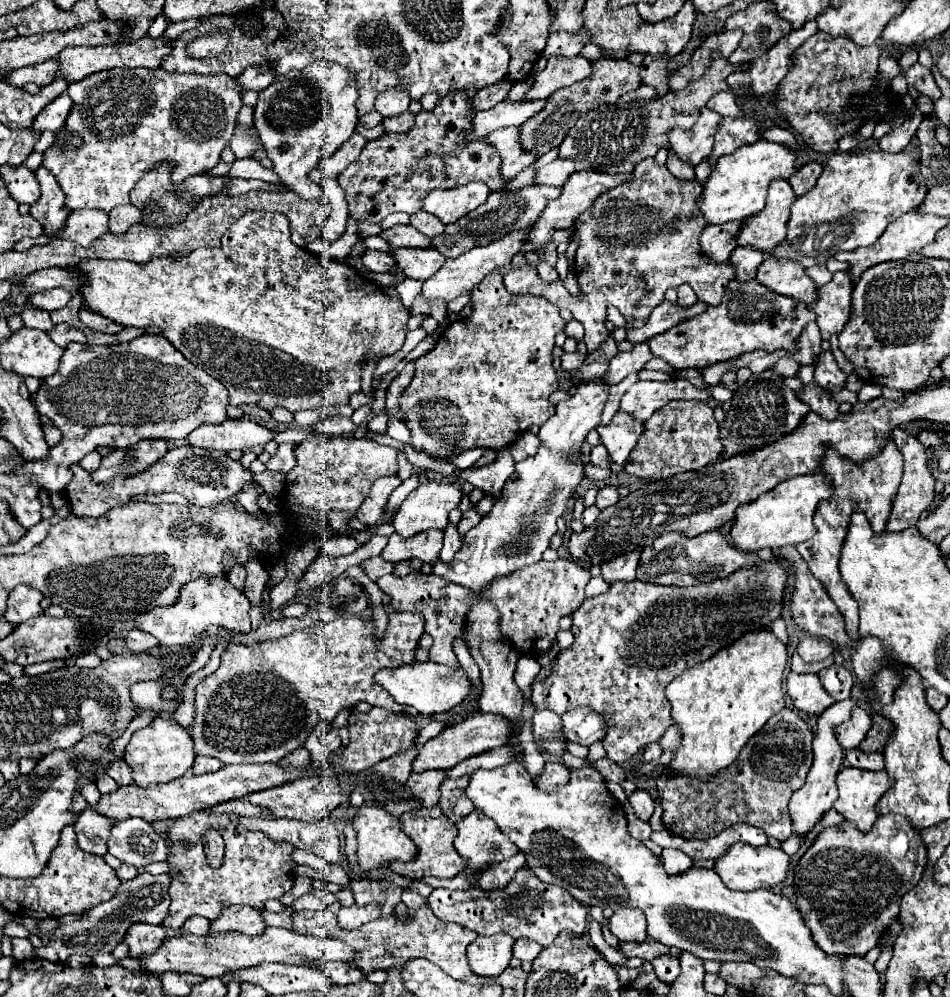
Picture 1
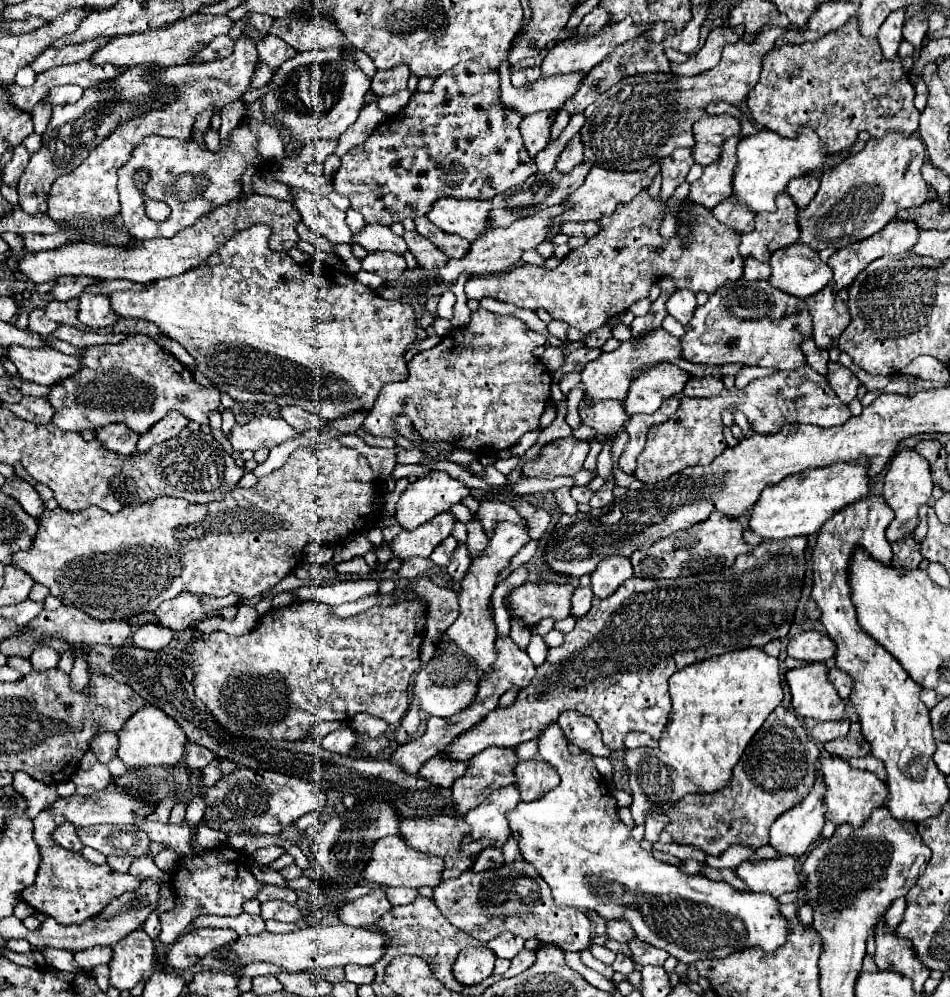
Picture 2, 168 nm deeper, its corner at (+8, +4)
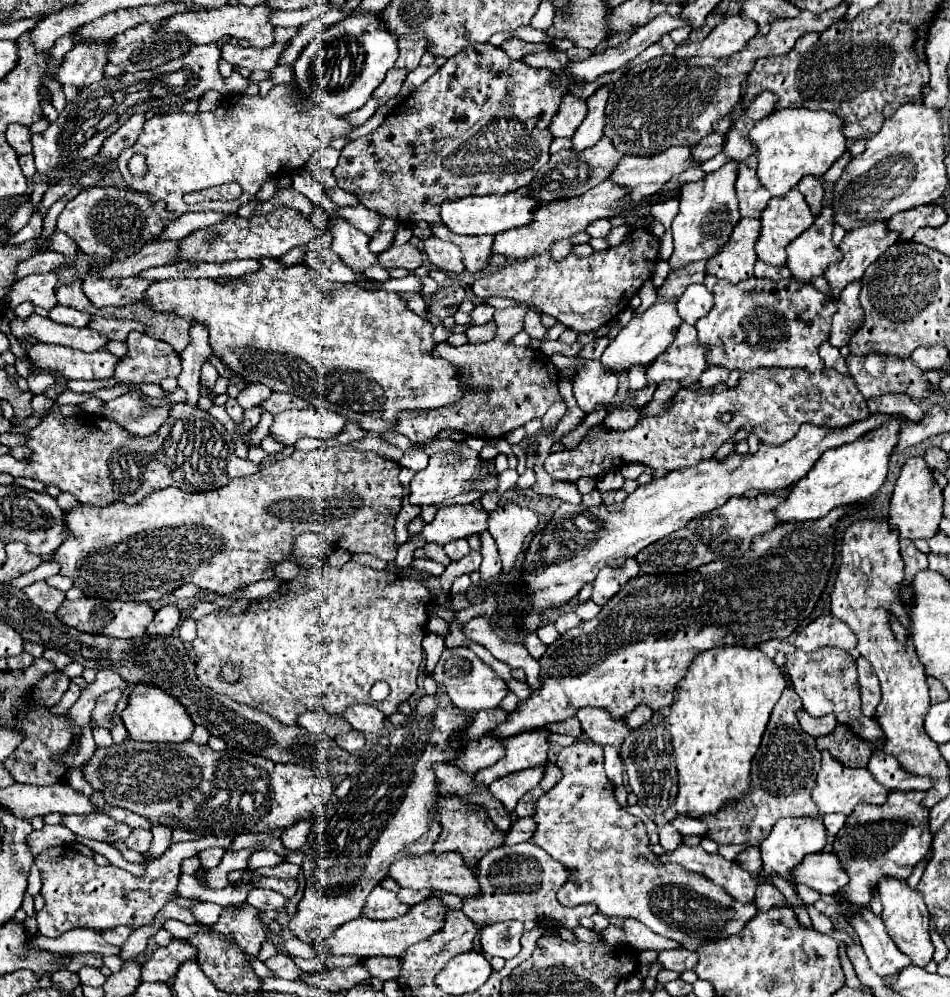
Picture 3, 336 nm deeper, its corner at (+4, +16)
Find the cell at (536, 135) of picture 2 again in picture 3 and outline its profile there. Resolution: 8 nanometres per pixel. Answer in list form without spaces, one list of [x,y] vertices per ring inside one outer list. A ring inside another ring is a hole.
[[[566,94],[564,100],[560,102],[560,112],[556,112],[556,116],[552,116],[552,124],[548,124],[548,130],[552,132],[554,138],[558,138],[558,136],[572,138],[574,130],[584,120],[584,114],[586,114],[586,100]]]

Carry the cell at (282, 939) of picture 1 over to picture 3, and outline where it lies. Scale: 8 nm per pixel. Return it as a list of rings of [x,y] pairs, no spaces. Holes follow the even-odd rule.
[[[430,898],[426,902],[414,904],[404,916],[398,916],[396,920],[368,920],[360,916],[360,920],[352,920],[348,924],[342,924],[342,928],[336,928],[328,940],[322,940],[328,944],[332,954],[348,954],[358,958],[370,958],[370,956],[400,956],[410,944],[420,942],[422,938],[428,938],[432,932],[442,928],[446,906],[438,898]]]

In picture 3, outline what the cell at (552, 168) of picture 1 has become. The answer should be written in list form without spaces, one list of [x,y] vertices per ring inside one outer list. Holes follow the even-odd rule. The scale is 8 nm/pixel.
[[[610,86],[600,88],[596,94],[592,94],[586,104],[588,104],[588,112],[586,112],[586,120],[582,122],[582,126],[574,132],[572,136],[572,148],[582,152],[588,146],[596,144],[602,138],[602,128],[604,128],[604,106],[606,106],[606,96],[610,92]]]

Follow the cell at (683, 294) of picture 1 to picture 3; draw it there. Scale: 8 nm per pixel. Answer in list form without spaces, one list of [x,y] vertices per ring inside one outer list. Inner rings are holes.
[[[690,284],[686,288],[686,292],[678,298],[676,308],[678,308],[678,314],[684,322],[696,324],[698,318],[708,314],[712,304],[714,304],[712,292],[708,292],[704,284]]]

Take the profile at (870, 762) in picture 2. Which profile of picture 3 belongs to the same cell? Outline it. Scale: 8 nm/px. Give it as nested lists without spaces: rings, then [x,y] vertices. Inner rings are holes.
[[[876,750],[872,754],[868,770],[888,790],[928,790],[932,786],[928,778],[916,778],[906,770],[902,770],[898,760],[894,756],[884,754],[882,750]]]

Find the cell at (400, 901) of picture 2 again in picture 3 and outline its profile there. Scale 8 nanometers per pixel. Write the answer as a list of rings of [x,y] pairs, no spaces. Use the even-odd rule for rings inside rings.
[[[400,888],[400,890],[398,890],[398,898],[400,898],[404,904],[414,906],[414,904],[418,904],[418,902],[428,900],[428,898],[430,898],[430,892],[412,892],[410,888]]]

